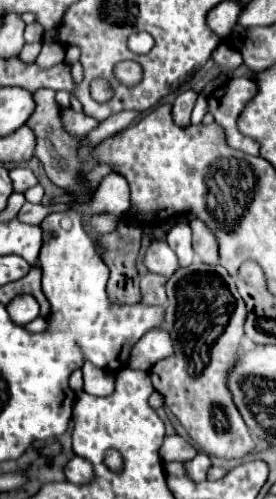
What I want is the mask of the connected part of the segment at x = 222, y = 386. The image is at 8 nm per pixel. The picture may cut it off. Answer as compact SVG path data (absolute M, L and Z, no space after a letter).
M192 263L190 267L178 269L168 279L168 307L166 307L166 331L172 339L174 353L170 357L160 359L152 369L154 389L164 397L168 409L180 419L188 435L200 443L208 453L224 457L224 459L242 459L250 451L254 451L256 441L250 437L250 431L234 405L232 393L228 389L228 373L236 363L240 339L244 335L246 321L246 303L236 289L234 277L220 265Z

